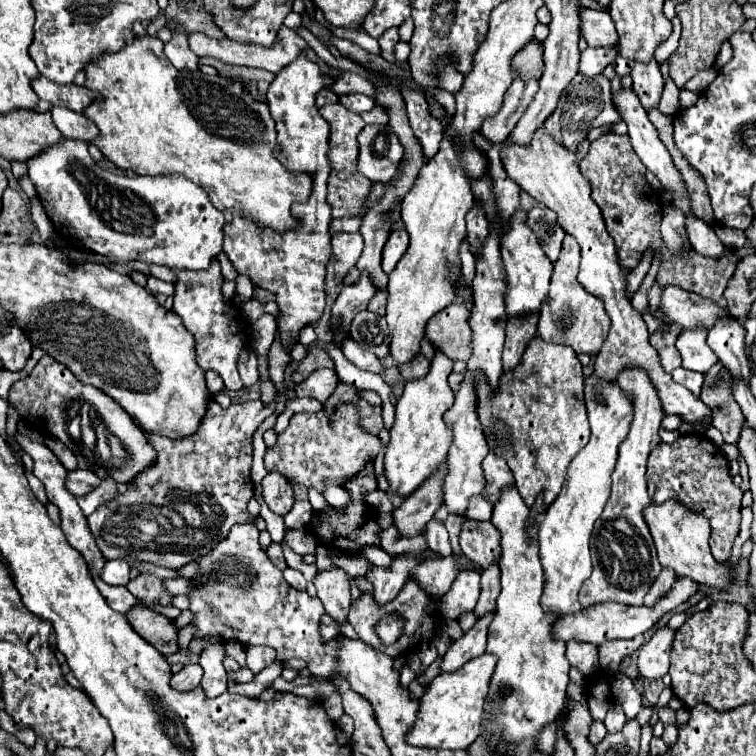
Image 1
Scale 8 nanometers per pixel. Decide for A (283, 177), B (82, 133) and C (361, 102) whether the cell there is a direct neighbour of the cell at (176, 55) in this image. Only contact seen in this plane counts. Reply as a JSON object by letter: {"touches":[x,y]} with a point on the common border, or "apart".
{"A":{"touches":[173,64]},"B":"apart","C":"apart"}

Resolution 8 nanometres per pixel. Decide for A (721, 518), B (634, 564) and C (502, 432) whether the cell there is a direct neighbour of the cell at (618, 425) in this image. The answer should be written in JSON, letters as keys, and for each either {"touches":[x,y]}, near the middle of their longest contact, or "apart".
{"A":"apart","B":{"touches":[610,490]},"C":{"touches":[565,475]}}

